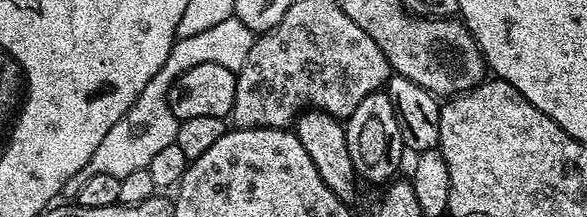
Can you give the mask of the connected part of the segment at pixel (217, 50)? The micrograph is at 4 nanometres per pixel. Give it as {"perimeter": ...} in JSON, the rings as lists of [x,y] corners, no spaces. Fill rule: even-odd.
{"perimeter":[[[233,17],[199,32],[196,36],[178,38],[170,50],[168,60],[164,60],[164,68],[160,68],[160,72],[156,72],[156,76],[148,80],[144,92],[132,104],[132,108],[128,108],[128,112],[120,120],[116,120],[116,124],[112,124],[108,136],[100,140],[100,148],[92,152],[92,160],[88,160],[88,164],[84,164],[84,168],[80,168],[80,172],[76,172],[76,176],[72,176],[68,184],[64,184],[62,194],[70,197],[67,199],[77,199],[80,184],[84,184],[88,176],[107,174],[123,178],[132,172],[145,170],[148,164],[152,164],[152,156],[157,156],[164,148],[173,146],[178,141],[179,119],[174,117],[168,104],[168,92],[174,81],[188,72],[188,68],[205,62],[224,64],[224,68],[237,72],[244,60],[248,60],[248,52],[252,52],[255,37],[255,31],[249,30],[241,20]]]}

